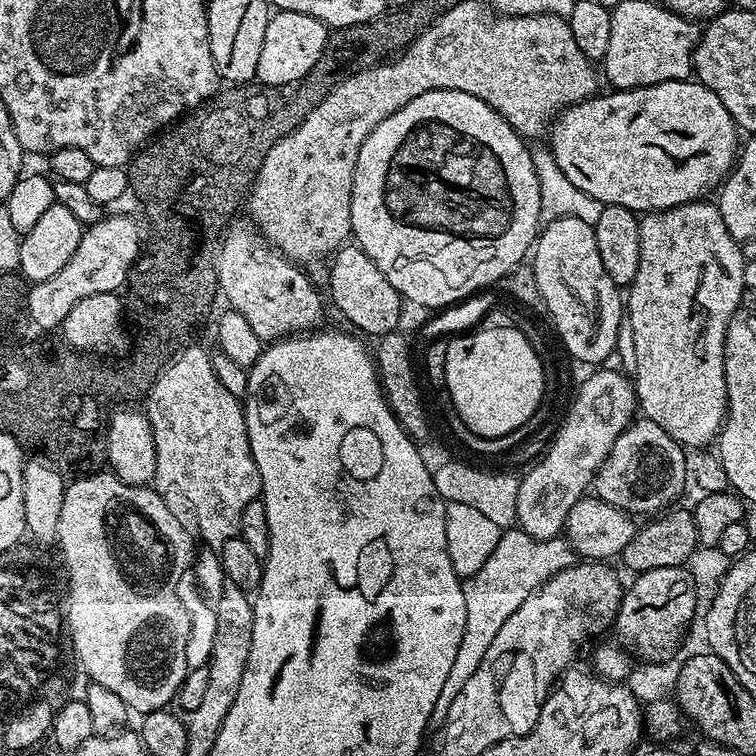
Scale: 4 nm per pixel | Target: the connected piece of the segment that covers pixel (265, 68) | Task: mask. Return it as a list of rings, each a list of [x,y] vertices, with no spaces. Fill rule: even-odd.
[[[273,11],[268,17],[266,39],[262,42],[262,54],[258,54],[256,80],[272,90],[280,90],[283,84],[289,86],[299,84],[312,71],[318,58],[328,47],[329,35],[328,25],[310,14]]]

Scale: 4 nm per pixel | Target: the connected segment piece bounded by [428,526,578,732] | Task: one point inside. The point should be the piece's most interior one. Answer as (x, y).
(520, 564)

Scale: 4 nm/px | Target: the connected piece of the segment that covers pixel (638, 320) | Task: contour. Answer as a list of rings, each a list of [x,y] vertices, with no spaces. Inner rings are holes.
[[[701,198],[664,212],[649,212],[640,220],[638,274],[626,292],[626,328],[632,331],[639,411],[643,419],[658,422],[670,438],[688,450],[711,445],[724,425],[728,414],[724,339],[744,296],[744,252],[740,249],[743,247],[726,230],[719,207],[706,201]]]

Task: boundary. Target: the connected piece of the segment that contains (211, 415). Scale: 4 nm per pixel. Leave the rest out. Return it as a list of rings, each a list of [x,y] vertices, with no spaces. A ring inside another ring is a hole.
[[[196,347],[183,348],[152,383],[146,397],[146,415],[153,430],[157,458],[155,487],[160,490],[172,487],[192,507],[205,546],[219,550],[228,539],[238,536],[242,512],[250,506],[250,502],[261,499],[262,485],[254,454],[250,450],[241,401],[236,400],[222,382],[218,382],[211,355]]]

